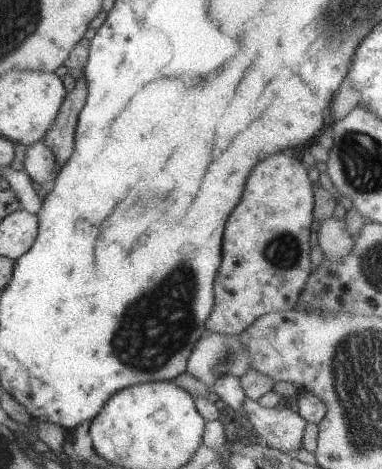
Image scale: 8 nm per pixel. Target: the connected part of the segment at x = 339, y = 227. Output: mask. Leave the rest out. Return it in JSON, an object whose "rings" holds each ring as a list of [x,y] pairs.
{"rings":[[[329,217],[321,222],[319,233],[319,245],[323,250],[324,259],[339,261],[349,255],[353,249],[354,241],[351,239],[345,218]]]}

